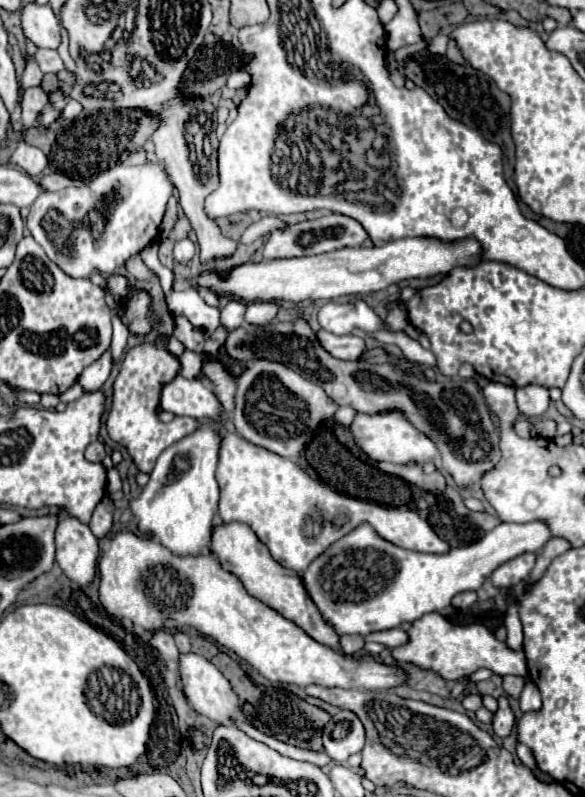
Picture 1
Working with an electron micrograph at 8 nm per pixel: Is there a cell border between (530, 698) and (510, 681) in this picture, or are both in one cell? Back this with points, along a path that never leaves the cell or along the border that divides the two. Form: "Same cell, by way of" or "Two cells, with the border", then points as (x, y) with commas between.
Two cells, with the border (519, 699), (520, 695), (522, 694), (523, 688), (525, 687), (525, 684), (528, 680)

